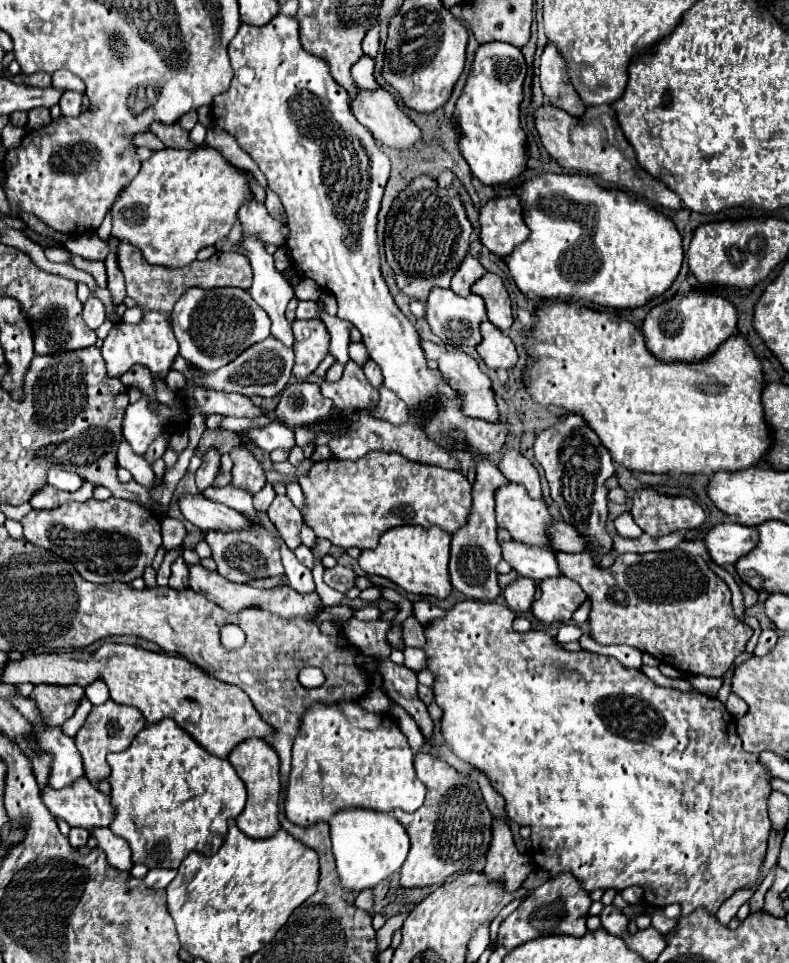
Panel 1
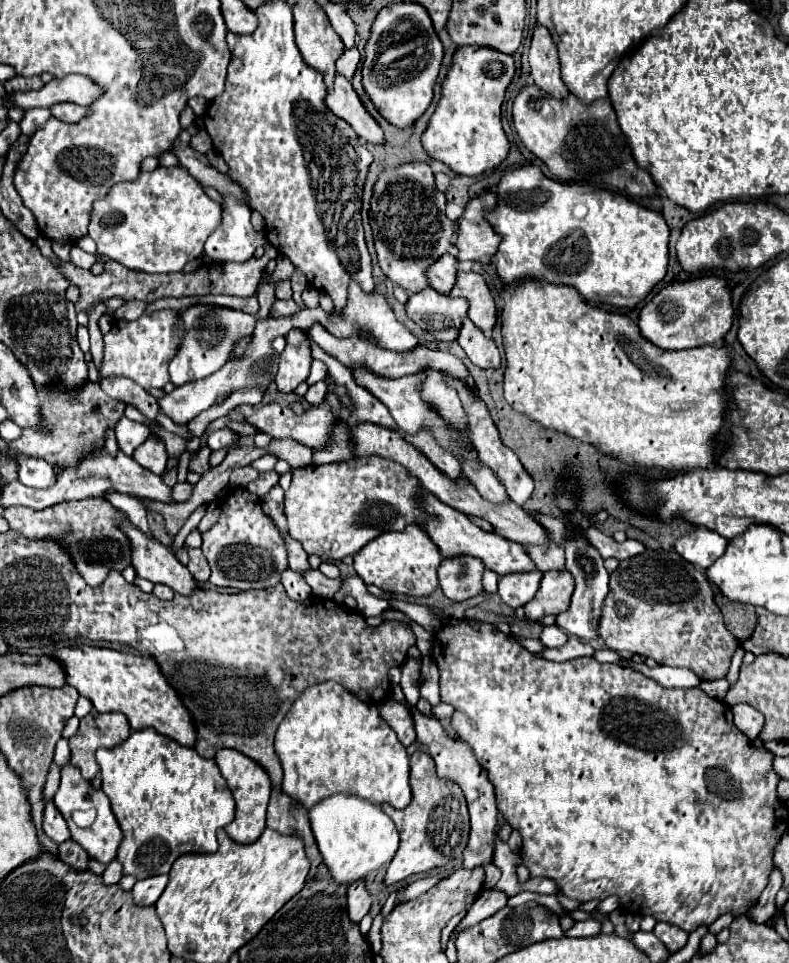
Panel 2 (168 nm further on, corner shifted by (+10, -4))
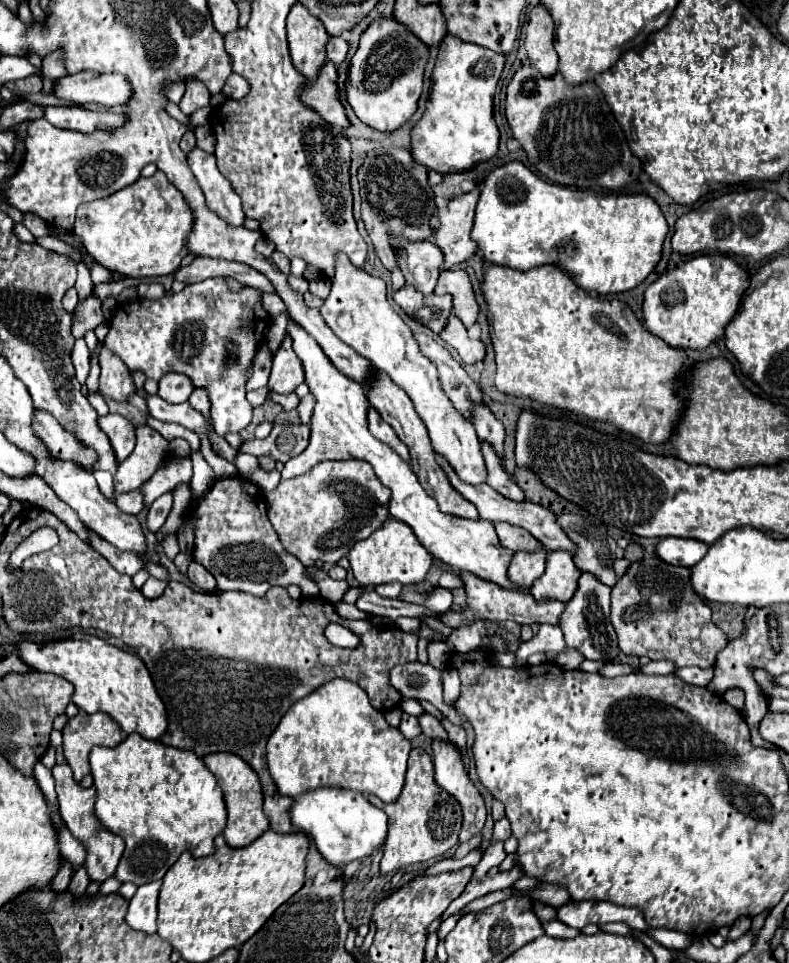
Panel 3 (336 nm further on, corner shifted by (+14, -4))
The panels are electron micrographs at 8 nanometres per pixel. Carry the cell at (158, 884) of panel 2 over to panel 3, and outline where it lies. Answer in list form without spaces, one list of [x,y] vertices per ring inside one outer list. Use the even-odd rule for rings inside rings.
[[[160,881],[154,883],[146,883],[142,887],[138,887],[136,895],[130,901],[128,913],[126,913],[126,923],[142,933],[156,933],[156,901],[158,901],[158,889],[160,889]]]

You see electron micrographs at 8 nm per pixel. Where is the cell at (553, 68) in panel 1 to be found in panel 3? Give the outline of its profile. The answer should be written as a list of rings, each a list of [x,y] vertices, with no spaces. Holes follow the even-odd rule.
[[[536,5],[530,11],[530,21],[526,27],[526,51],[530,63],[544,77],[552,77],[558,71],[558,53],[554,49],[554,21],[542,5]]]

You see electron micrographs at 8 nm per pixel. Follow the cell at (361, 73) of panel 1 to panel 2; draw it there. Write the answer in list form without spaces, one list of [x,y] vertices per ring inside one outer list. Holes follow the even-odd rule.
[[[346,49],[346,51],[342,53],[342,57],[336,61],[336,71],[338,71],[340,75],[344,75],[348,81],[352,81],[358,63],[360,63],[360,53],[358,53],[358,49]]]

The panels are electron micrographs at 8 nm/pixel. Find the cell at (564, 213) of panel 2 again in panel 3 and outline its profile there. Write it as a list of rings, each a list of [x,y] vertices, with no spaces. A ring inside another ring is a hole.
[[[510,161],[496,167],[484,181],[476,207],[472,239],[476,241],[484,259],[494,265],[520,271],[540,265],[556,265],[568,271],[582,289],[596,295],[610,295],[640,285],[654,271],[662,255],[666,233],[668,223],[658,203],[650,195],[568,189],[564,185],[546,183],[520,161]]]

